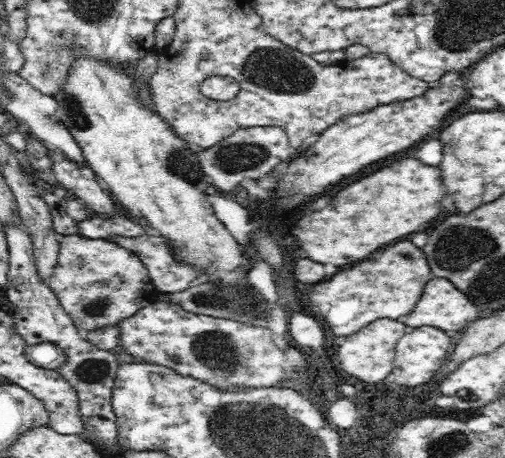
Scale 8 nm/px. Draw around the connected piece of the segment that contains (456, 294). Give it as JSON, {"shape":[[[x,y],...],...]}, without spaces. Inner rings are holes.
{"shape":[[[432,279],[430,283],[426,283],[422,299],[418,301],[416,309],[406,315],[404,323],[406,323],[406,333],[422,325],[440,327],[444,331],[460,331],[474,319],[476,319],[476,307],[466,299],[464,293],[456,289],[454,283],[450,283],[448,279]]]}

